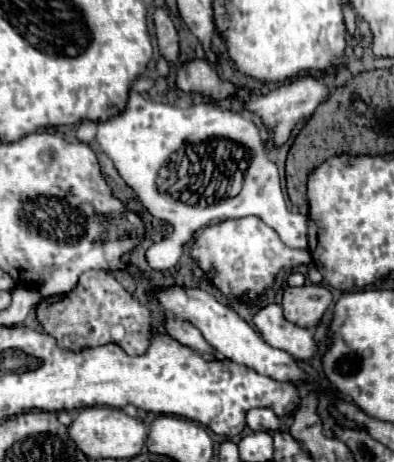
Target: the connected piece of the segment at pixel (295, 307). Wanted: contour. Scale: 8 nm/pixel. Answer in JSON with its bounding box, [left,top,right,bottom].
[283,285,333,329]

